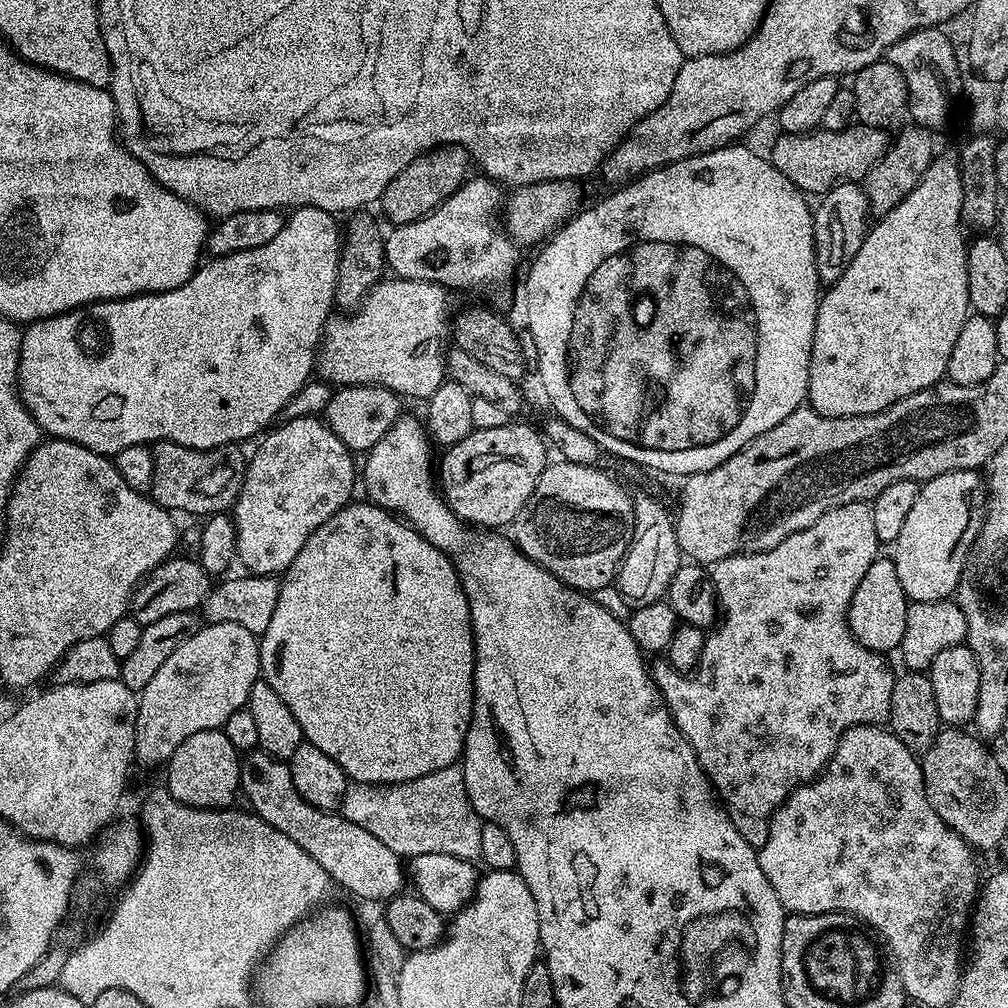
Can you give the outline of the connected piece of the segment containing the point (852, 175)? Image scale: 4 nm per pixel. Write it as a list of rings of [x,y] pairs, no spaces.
[[[857,123],[851,128],[837,132],[817,130],[814,132],[784,132],[772,144],[770,159],[794,186],[805,194],[823,194],[836,184],[860,182],[888,151],[889,133],[883,128],[872,128]]]

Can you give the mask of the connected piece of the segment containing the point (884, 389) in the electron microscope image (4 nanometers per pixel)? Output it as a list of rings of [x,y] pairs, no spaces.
[[[957,153],[933,155],[918,186],[914,186],[894,210],[869,227],[858,254],[854,254],[854,262],[846,266],[846,274],[821,295],[808,367],[807,398],[807,403],[818,414],[873,416],[875,412],[894,406],[894,402],[910,398],[910,394],[918,394],[918,390],[926,390],[945,379],[954,342],[970,315],[966,282],[968,244],[962,227],[963,197]]]

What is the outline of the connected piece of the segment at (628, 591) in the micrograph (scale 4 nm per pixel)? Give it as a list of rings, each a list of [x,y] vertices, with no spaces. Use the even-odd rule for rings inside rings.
[[[636,496],[634,500],[636,515],[636,535],[624,561],[620,563],[618,585],[620,592],[632,603],[632,606],[652,604],[667,593],[674,574],[682,563],[680,543],[676,537],[676,525],[673,517],[664,513],[664,508],[652,496]]]

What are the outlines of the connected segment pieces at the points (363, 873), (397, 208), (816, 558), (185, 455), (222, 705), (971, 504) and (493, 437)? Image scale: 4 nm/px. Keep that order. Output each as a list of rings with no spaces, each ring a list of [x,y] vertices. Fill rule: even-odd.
[[[252,750],[240,762],[240,792],[248,799],[247,807],[261,816],[274,830],[298,842],[322,870],[333,885],[345,888],[360,900],[387,902],[401,895],[406,888],[406,864],[390,846],[378,842],[370,830],[362,830],[339,811],[323,812],[298,794],[294,778],[287,763],[263,750]],[[405,884],[405,888],[404,888]]]
[[[459,144],[440,145],[437,149],[429,149],[418,158],[412,160],[391,180],[380,199],[380,207],[391,221],[399,226],[416,221],[420,217],[433,212],[441,202],[450,197],[464,184],[468,178],[466,165],[471,165],[471,155]]]
[[[850,502],[846,506],[831,508],[826,514],[822,514],[822,518],[818,518],[818,522],[814,522],[814,526],[806,526],[806,530],[798,530],[798,534],[790,534],[790,538],[778,542],[778,546],[770,550],[743,552],[737,556],[722,558],[710,568],[712,585],[716,591],[716,603],[722,615],[719,617],[718,626],[713,627],[705,635],[700,663],[687,674],[673,668],[667,662],[651,665],[652,681],[658,686],[668,707],[668,713],[696,752],[717,797],[733,813],[741,812],[742,815],[753,816],[761,822],[767,821],[773,812],[784,805],[785,800],[796,788],[816,779],[828,767],[846,730],[859,724],[880,726],[887,721],[890,714],[890,694],[894,690],[897,673],[892,672],[891,666],[884,661],[887,659],[881,653],[859,644],[848,625],[848,607],[850,600],[854,598],[854,590],[858,590],[858,582],[862,582],[866,570],[870,570],[870,566],[877,560],[879,552],[876,551],[881,551],[881,548],[878,534],[874,534],[871,503]]]
[[[161,441],[153,447],[154,482],[150,498],[164,509],[198,514],[200,518],[225,513],[236,501],[247,468],[247,455],[237,445],[199,449]]]
[[[222,622],[201,625],[200,630],[182,642],[162,662],[162,666],[150,682],[139,689],[136,702],[136,741],[134,757],[137,765],[144,768],[156,768],[167,765],[168,760],[190,738],[190,734],[198,734],[202,730],[223,729],[226,718],[238,709],[245,707],[250,698],[253,684],[260,678],[260,646],[259,639],[244,626],[237,623]]]
[[[979,471],[947,472],[920,484],[918,498],[894,545],[902,590],[912,602],[947,600],[960,585],[964,563],[984,525],[986,484]]]
[[[510,422],[494,430],[473,430],[462,442],[451,445],[438,460],[438,487],[450,510],[469,526],[500,530],[511,525],[534,494],[542,470],[550,463],[545,437],[528,424]]]

